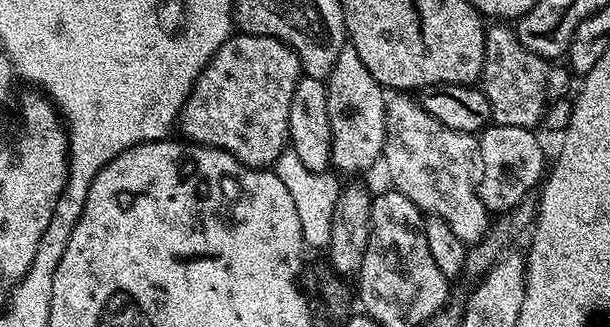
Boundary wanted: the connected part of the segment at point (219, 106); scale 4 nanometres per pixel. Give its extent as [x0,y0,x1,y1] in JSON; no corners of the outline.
[177,34,302,169]

